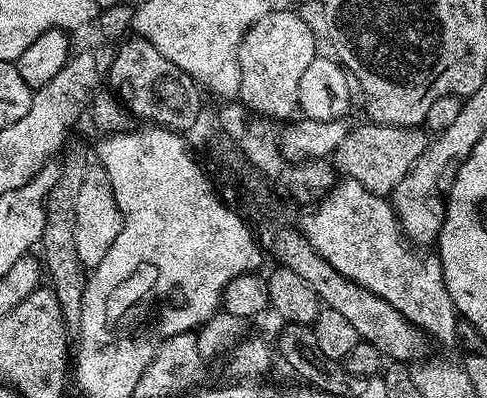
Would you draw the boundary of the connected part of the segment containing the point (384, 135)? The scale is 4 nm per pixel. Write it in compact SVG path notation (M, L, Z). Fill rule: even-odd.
M364 124L358 129L356 126L346 135L331 154L331 161L342 178L353 177L355 183L363 183L363 187L372 193L392 194L393 188L405 178L407 171L411 171L419 155L423 155L430 138L421 127L408 129L394 125Z

